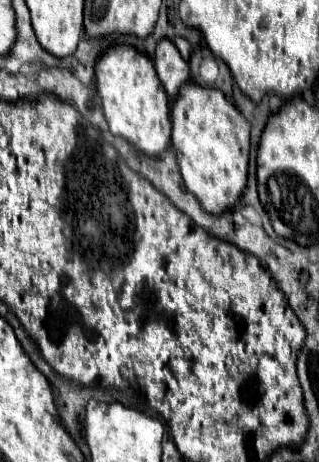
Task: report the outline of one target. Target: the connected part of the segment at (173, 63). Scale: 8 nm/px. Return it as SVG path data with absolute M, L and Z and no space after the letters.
M161 39L155 51L155 69L157 75L171 99L179 95L183 83L189 81L189 63L179 55L177 47L171 39Z

